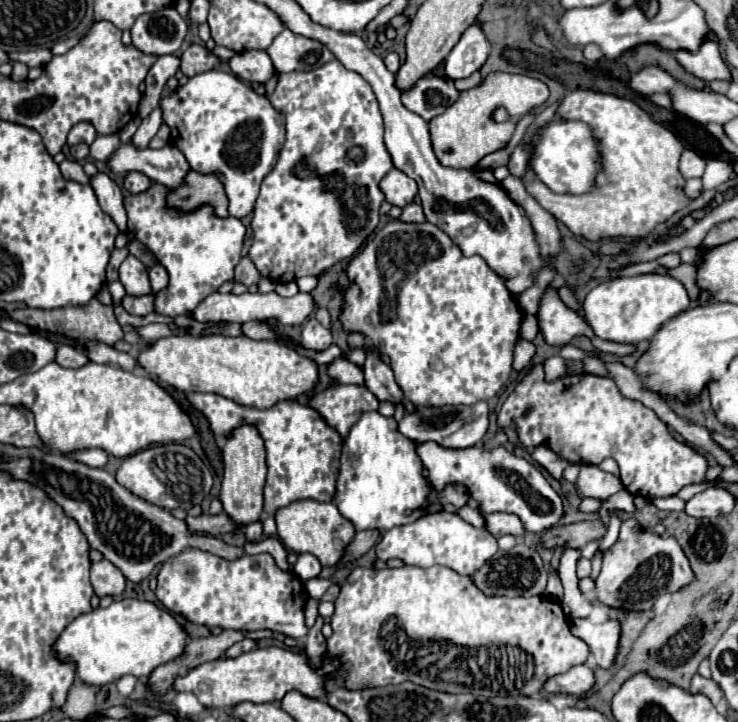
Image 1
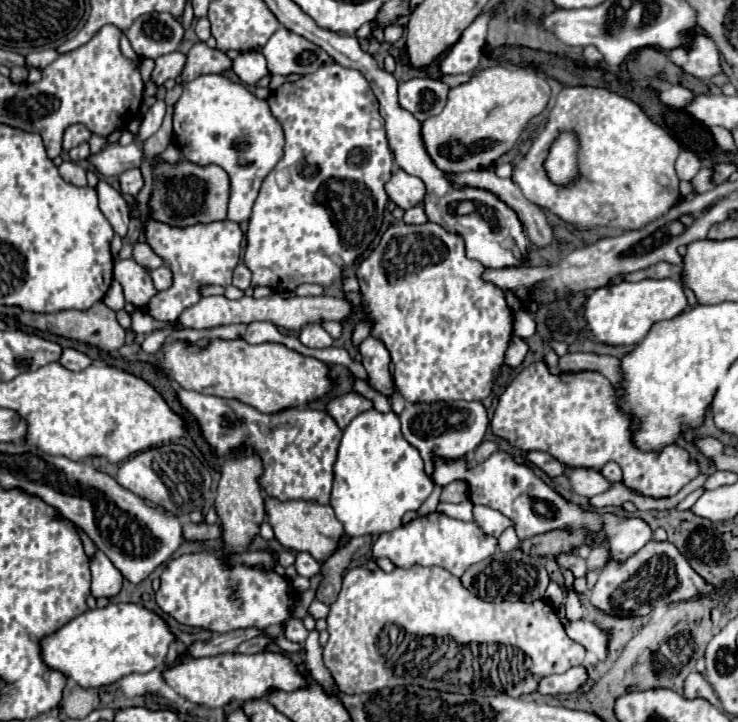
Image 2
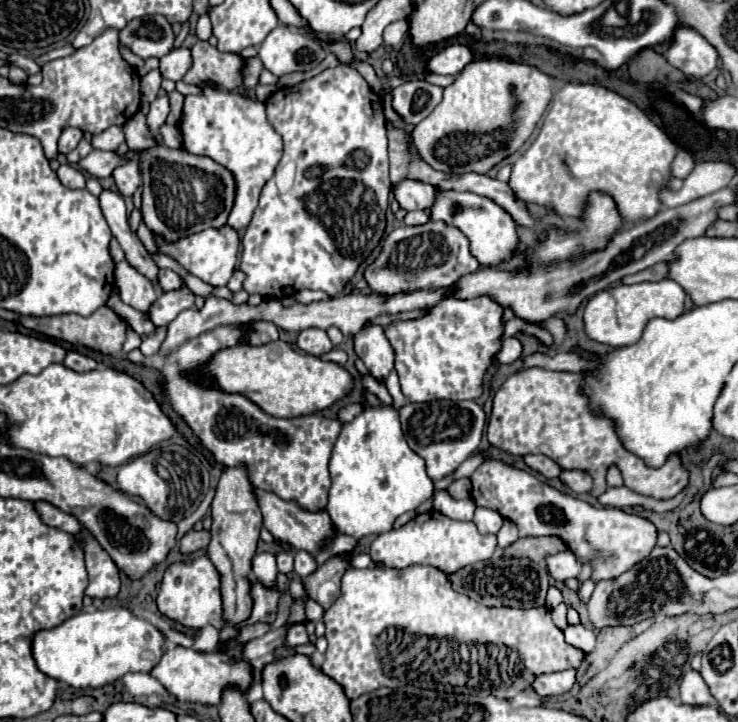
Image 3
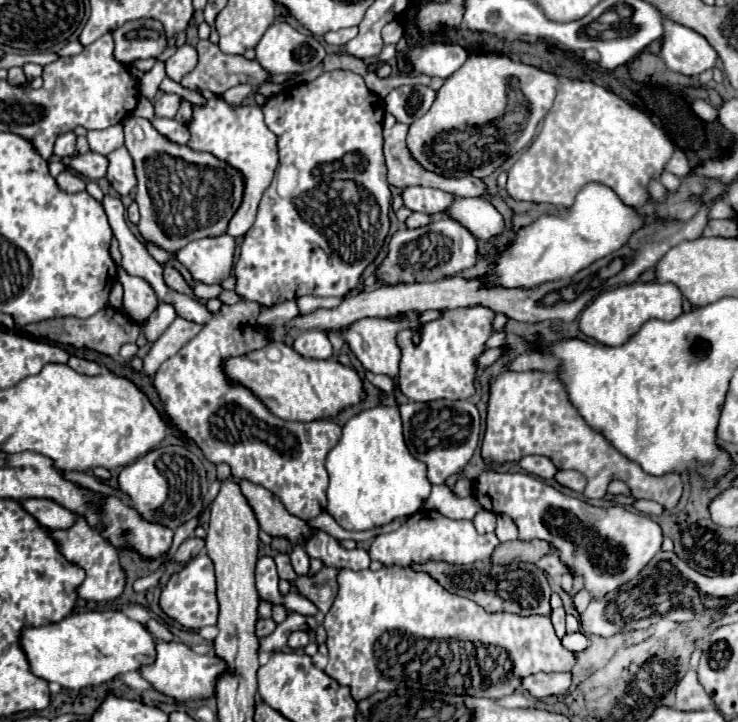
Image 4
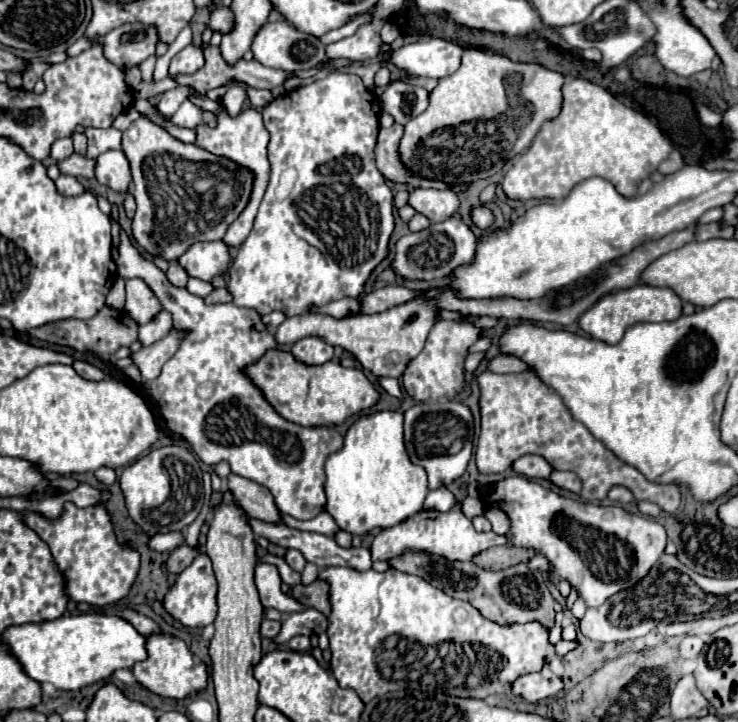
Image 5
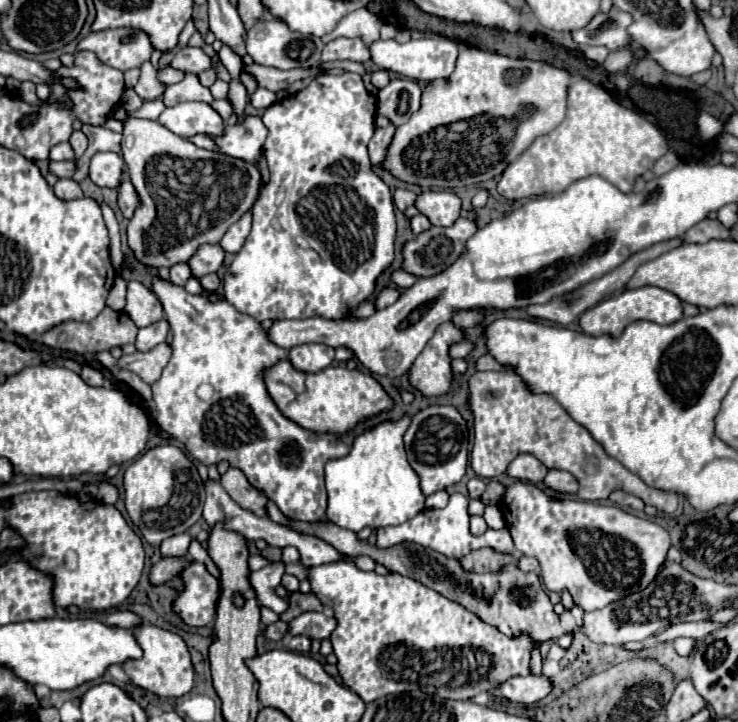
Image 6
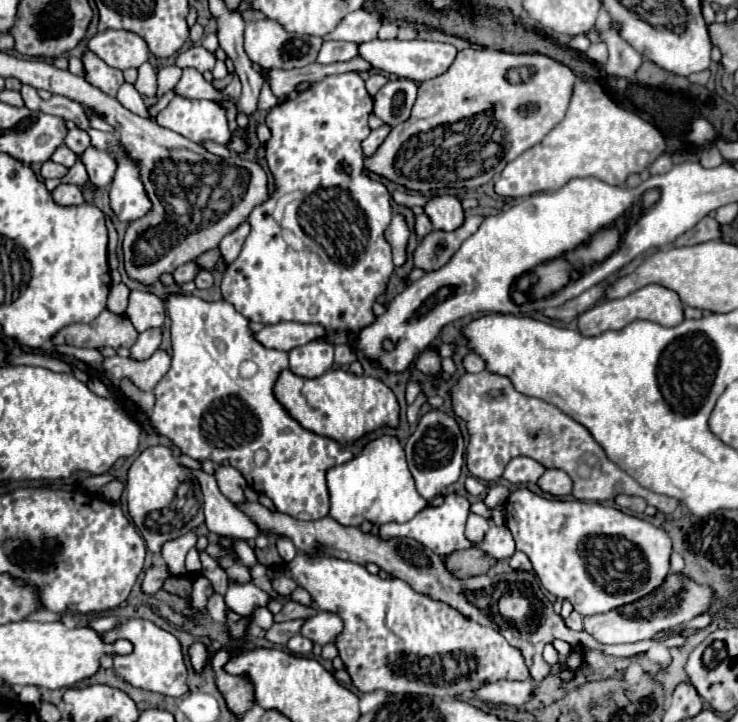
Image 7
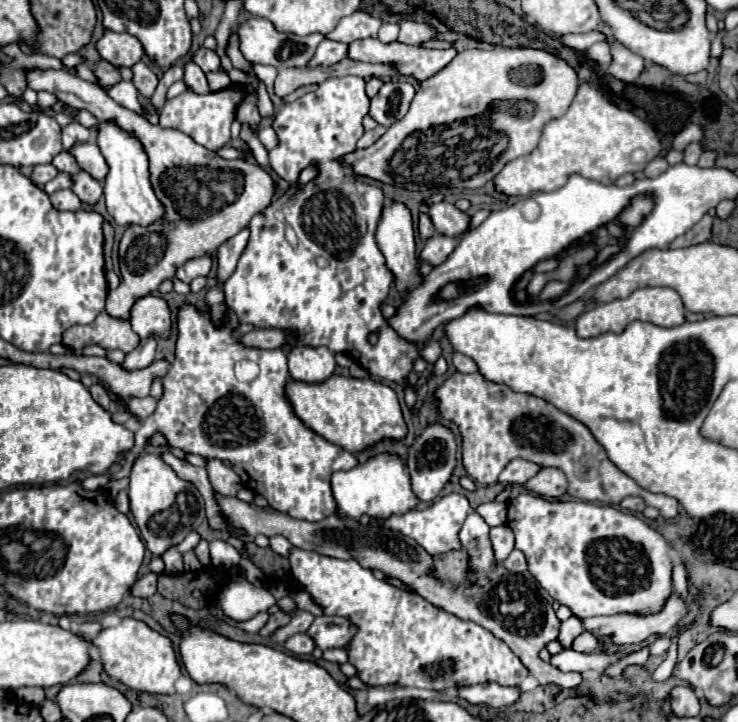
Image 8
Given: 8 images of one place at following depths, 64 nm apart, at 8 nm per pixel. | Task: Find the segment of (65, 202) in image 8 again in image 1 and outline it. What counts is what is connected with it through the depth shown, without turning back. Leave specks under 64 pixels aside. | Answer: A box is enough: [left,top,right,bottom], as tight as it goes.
[60,158,88,184]

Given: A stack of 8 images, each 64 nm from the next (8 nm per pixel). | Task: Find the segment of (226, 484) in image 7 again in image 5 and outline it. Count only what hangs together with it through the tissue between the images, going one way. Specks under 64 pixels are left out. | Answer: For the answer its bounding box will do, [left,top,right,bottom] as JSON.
[228,474,282,522]

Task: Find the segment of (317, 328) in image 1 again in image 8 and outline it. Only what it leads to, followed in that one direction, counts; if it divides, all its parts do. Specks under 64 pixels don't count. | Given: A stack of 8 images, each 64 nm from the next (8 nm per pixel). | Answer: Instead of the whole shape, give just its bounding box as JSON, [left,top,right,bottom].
[288,346,336,382]

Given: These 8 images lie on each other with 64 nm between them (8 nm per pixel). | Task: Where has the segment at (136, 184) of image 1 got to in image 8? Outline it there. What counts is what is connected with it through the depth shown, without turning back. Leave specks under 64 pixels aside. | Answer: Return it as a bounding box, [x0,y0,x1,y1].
[70,142,108,182]

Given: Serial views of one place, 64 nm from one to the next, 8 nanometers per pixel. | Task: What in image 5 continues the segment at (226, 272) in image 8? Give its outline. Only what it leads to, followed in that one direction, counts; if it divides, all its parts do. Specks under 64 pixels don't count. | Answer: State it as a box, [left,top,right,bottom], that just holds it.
[196,106,270,246]

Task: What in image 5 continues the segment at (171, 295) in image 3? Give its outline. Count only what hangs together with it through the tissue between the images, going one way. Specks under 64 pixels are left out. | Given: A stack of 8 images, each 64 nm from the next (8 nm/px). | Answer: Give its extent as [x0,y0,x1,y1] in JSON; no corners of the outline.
[138,310,172,346]

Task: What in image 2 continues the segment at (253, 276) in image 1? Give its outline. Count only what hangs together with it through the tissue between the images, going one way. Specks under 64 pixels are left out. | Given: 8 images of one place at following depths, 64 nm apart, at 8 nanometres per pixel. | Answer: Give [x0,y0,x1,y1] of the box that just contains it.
[232,262,252,290]

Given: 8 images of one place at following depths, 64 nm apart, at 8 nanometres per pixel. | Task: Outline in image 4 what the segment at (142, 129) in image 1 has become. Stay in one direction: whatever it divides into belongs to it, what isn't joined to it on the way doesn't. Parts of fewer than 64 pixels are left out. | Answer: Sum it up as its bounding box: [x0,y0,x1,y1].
[154,94,180,118]

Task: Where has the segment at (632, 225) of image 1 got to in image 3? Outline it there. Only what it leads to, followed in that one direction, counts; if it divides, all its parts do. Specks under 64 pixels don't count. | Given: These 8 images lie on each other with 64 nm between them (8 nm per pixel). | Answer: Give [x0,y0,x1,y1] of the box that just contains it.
[510,82,674,224]

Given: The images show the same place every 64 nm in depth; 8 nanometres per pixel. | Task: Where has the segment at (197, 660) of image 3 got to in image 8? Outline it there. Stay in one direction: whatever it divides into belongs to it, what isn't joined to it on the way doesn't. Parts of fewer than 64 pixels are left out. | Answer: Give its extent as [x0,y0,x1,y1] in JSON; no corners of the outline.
[92,618,182,694]

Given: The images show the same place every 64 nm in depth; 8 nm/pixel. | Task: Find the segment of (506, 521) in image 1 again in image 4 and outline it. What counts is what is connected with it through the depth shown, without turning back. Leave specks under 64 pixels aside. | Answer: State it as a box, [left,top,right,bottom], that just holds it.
[474,510,496,534]

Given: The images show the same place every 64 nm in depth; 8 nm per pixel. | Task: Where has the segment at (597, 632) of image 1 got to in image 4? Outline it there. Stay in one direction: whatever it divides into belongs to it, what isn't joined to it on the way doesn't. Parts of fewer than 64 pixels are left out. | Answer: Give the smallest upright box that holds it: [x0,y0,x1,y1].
[562,632,590,652]

